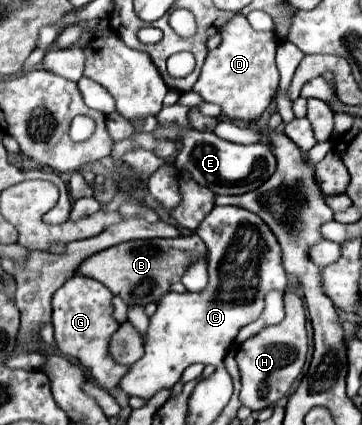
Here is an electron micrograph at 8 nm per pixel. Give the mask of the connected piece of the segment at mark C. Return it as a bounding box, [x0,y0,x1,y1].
[121,206,289,400]

